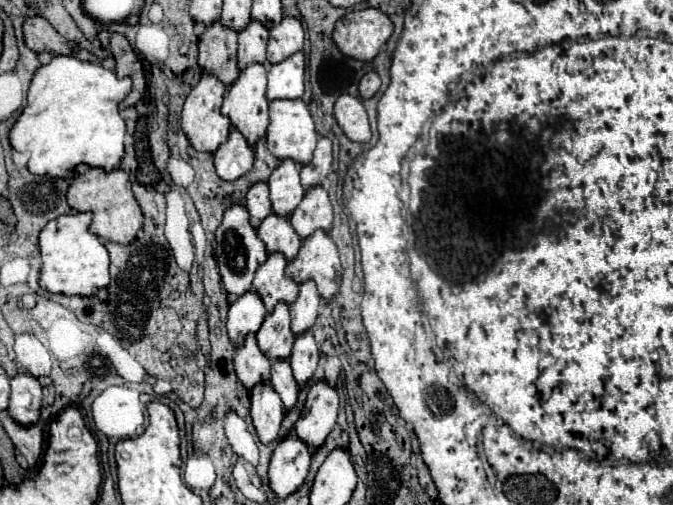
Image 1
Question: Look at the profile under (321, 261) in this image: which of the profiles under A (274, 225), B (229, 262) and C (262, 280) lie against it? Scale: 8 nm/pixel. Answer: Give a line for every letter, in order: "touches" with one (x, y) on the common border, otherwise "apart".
A: touches (298, 251)
B: apart
C: touches (289, 275)

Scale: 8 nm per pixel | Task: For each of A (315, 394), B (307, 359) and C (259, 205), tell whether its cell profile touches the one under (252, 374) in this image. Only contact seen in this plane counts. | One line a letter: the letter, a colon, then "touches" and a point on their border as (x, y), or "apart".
A: apart
B: apart
C: apart

